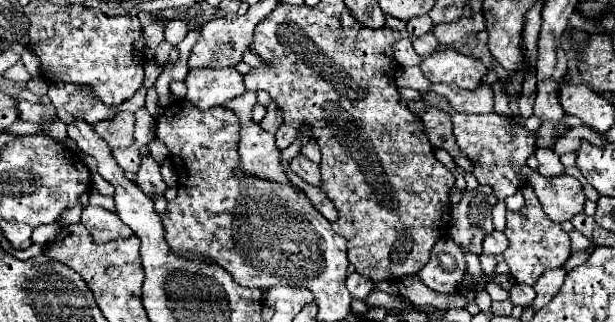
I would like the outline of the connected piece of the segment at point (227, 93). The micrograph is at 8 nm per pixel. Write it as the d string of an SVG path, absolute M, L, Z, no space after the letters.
M191 69L185 79L187 99L199 109L211 109L223 105L247 89L243 85L243 75L233 69Z

